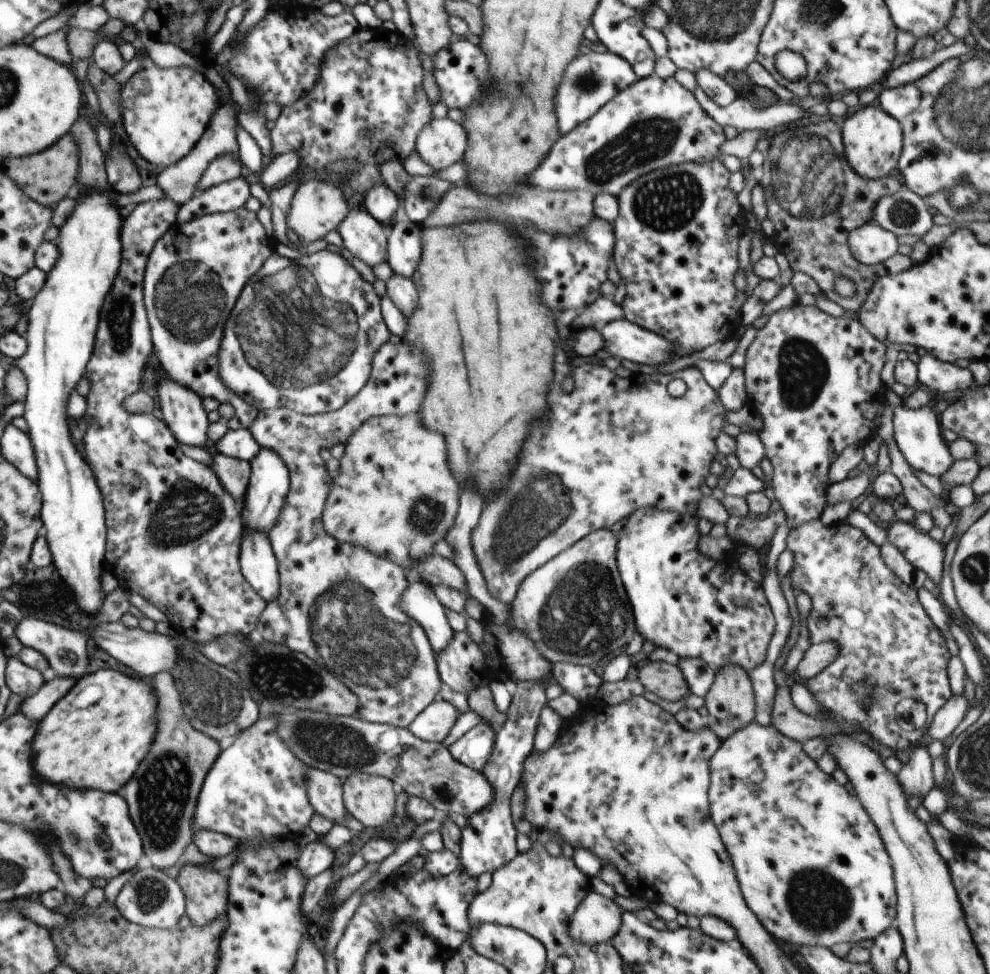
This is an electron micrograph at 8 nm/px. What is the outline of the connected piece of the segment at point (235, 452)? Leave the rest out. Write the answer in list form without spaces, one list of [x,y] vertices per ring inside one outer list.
[[[248,429],[228,430],[224,437],[216,442],[216,447],[218,453],[247,462],[251,462],[261,450]]]

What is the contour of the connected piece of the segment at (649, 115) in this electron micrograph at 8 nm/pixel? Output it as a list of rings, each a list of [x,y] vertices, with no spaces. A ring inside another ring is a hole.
[[[653,74],[622,90],[588,121],[562,136],[556,146],[552,146],[548,158],[544,158],[544,162],[540,162],[540,166],[528,176],[526,184],[538,186],[542,190],[584,188],[595,196],[601,193],[618,196],[624,186],[644,172],[664,169],[669,165],[703,163],[715,157],[720,158],[719,147],[725,140],[724,128],[703,110],[692,92],[681,86],[674,77],[662,79]]]

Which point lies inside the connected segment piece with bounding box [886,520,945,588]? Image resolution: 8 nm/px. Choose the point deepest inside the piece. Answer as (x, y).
(919, 550)

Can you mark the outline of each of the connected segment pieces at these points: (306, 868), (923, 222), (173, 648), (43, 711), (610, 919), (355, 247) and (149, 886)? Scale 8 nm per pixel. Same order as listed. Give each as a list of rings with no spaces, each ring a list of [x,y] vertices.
[[[320,836],[318,841],[308,843],[302,848],[297,859],[297,870],[304,879],[313,878],[333,866],[334,856],[334,850],[325,846]]]
[[[902,186],[899,192],[883,197],[874,208],[873,220],[896,237],[923,237],[935,225],[928,204],[918,194]]]
[[[119,622],[98,624],[90,636],[98,648],[106,650],[118,662],[130,666],[132,672],[138,672],[140,677],[152,677],[161,671],[169,672],[178,659],[177,645],[172,638],[156,632],[145,632],[140,627],[128,629]]]
[[[58,677],[53,681],[45,682],[45,684],[30,698],[26,698],[18,712],[27,715],[30,719],[42,721],[46,714],[59,702],[74,686],[76,678],[74,677]]]
[[[589,890],[569,921],[567,934],[584,945],[610,942],[620,931],[623,912],[611,898]]]
[[[350,209],[336,231],[340,233],[344,247],[369,267],[386,261],[387,238],[384,226],[366,210]]]
[[[152,867],[134,872],[134,876],[124,884],[114,906],[128,922],[154,929],[172,929],[184,914],[184,892],[180,884],[172,880],[161,869]]]

